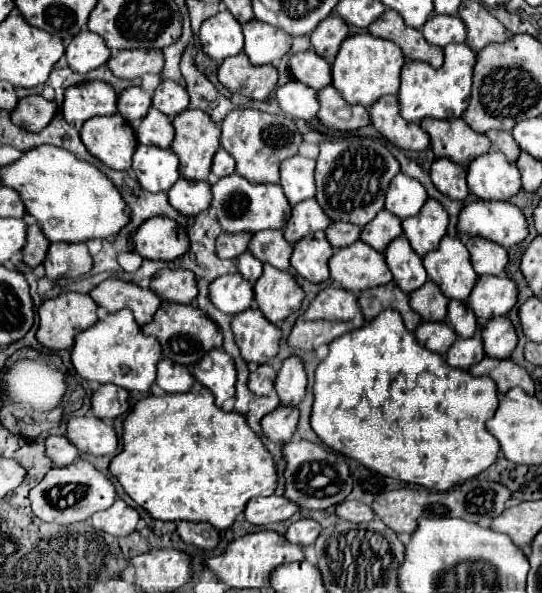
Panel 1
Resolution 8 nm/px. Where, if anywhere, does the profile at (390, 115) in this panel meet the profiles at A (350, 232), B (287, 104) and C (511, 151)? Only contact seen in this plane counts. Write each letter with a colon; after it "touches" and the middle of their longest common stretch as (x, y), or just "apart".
A: apart
B: apart
C: apart

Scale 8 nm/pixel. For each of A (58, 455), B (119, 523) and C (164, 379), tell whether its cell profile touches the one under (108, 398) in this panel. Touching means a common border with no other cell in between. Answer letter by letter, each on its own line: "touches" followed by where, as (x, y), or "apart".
A: apart
B: apart
C: apart

